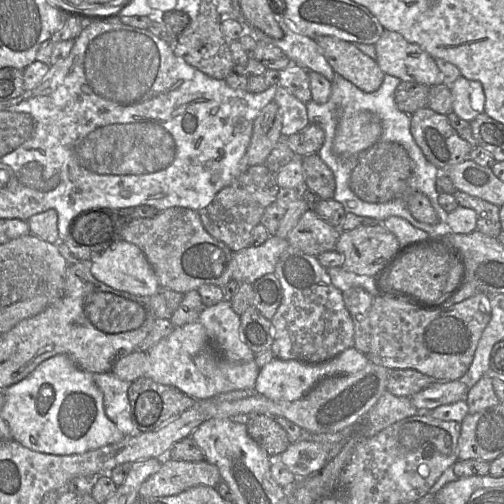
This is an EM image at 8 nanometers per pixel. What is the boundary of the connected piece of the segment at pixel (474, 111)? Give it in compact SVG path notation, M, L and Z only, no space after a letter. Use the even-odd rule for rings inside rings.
M460 75L450 86L453 98L453 112L460 118L471 122L484 112L485 95L476 81L470 81Z

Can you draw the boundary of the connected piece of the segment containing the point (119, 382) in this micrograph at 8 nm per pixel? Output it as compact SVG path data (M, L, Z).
M111 371L94 373L93 376L96 385L103 393L107 417L125 436L140 432L131 419L131 405L128 398L131 382L118 378Z

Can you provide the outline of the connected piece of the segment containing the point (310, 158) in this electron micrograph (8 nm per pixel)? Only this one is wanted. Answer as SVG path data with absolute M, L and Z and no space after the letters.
M318 153L304 156L302 165L305 188L319 195L322 200L333 199L336 187L334 175Z

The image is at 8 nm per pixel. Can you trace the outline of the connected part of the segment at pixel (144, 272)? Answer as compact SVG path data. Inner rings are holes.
M119 240L92 259L91 273L106 285L137 296L152 296L160 284L142 250Z

